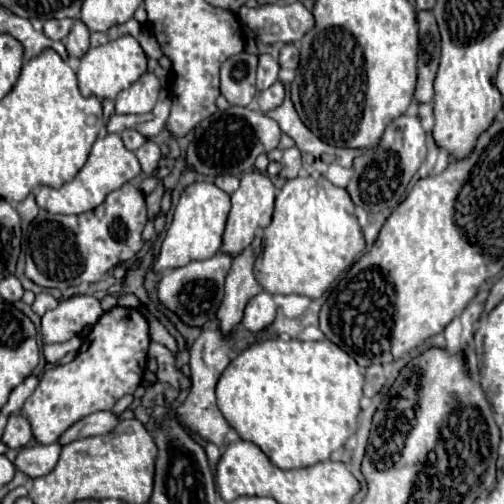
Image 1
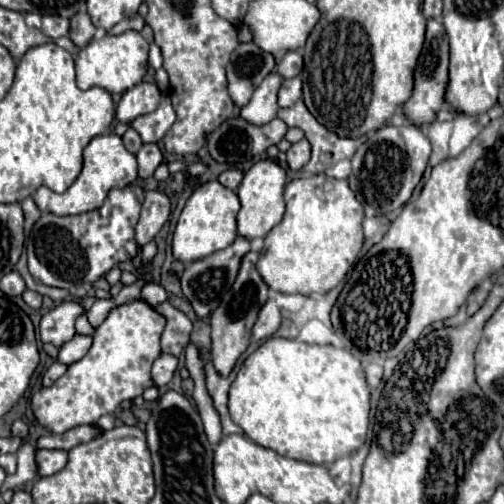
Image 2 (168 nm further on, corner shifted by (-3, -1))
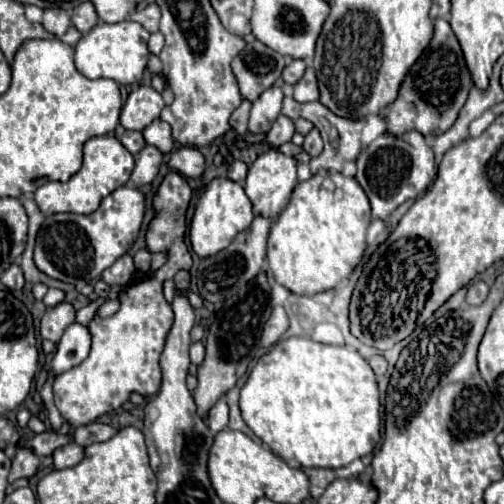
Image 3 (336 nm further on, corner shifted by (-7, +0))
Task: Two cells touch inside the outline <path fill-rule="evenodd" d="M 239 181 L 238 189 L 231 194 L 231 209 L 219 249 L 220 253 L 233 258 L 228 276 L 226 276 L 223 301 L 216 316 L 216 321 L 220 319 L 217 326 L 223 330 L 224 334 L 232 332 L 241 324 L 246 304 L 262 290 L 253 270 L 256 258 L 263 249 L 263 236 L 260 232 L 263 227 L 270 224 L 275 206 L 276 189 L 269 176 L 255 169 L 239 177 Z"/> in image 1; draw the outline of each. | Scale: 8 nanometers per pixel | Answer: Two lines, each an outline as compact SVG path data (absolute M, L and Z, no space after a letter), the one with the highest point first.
M255 169L239 177L239 181L238 189L231 194L231 209L219 249L220 253L230 255L232 258L240 255L244 248L251 245L252 240L263 230L263 227L270 224L275 206L276 189L269 176Z
M258 233L251 245L233 258L225 281L225 293L220 308L217 310L217 326L224 334L230 333L241 324L244 308L248 301L262 288L256 280L254 264L263 249L263 236Z

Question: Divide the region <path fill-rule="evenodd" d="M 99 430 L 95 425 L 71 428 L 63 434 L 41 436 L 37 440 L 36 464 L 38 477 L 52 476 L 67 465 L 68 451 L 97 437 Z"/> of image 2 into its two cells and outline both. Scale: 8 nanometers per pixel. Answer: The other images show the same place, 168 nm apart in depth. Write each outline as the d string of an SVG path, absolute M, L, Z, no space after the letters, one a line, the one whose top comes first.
M83 425L71 428L63 434L41 436L37 440L36 449L58 449L69 451L71 448L84 444L97 437L99 430L95 425Z
M36 449L38 477L52 476L67 465L68 451L58 449Z

